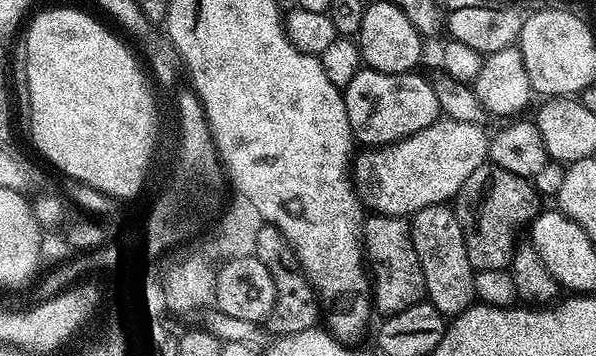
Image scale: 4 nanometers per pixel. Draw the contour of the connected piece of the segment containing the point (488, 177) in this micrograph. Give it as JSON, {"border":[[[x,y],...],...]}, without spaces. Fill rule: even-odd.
{"border":[[[492,163],[471,171],[471,179],[455,198],[455,212],[459,227],[463,227],[463,239],[467,247],[467,261],[474,272],[479,270],[501,270],[510,266],[515,248],[513,229],[528,226],[542,208],[542,198],[534,189],[532,180],[512,174]]]}

